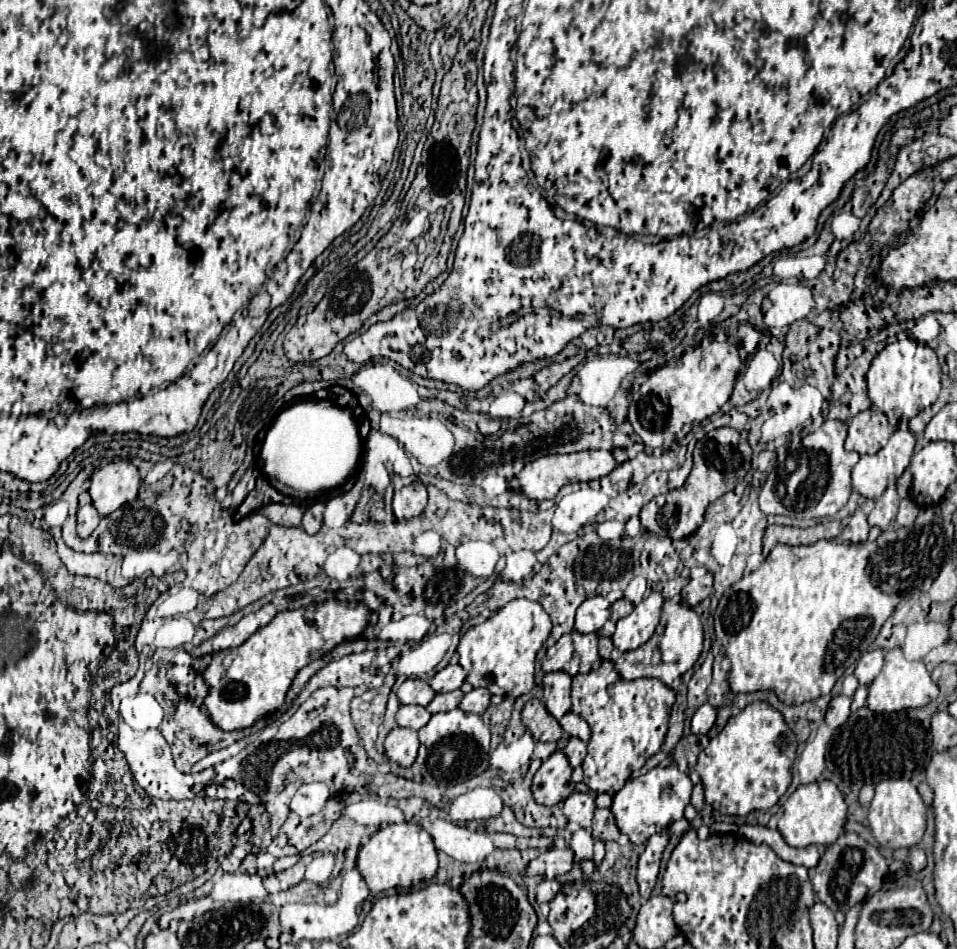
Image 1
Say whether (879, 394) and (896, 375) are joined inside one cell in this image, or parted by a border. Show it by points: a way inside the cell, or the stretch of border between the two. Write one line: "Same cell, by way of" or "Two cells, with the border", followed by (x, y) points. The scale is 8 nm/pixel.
Same cell, by way of (885, 384)

